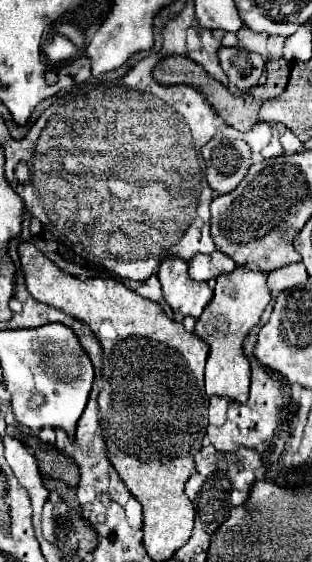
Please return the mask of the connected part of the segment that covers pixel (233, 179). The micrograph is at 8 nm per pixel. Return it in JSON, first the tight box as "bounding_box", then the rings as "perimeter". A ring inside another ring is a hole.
{"bounding_box":[203,137,251,195],"perimeter":[[[215,137],[203,145],[207,181],[219,195],[233,191],[251,167],[251,147],[243,139]]]}

